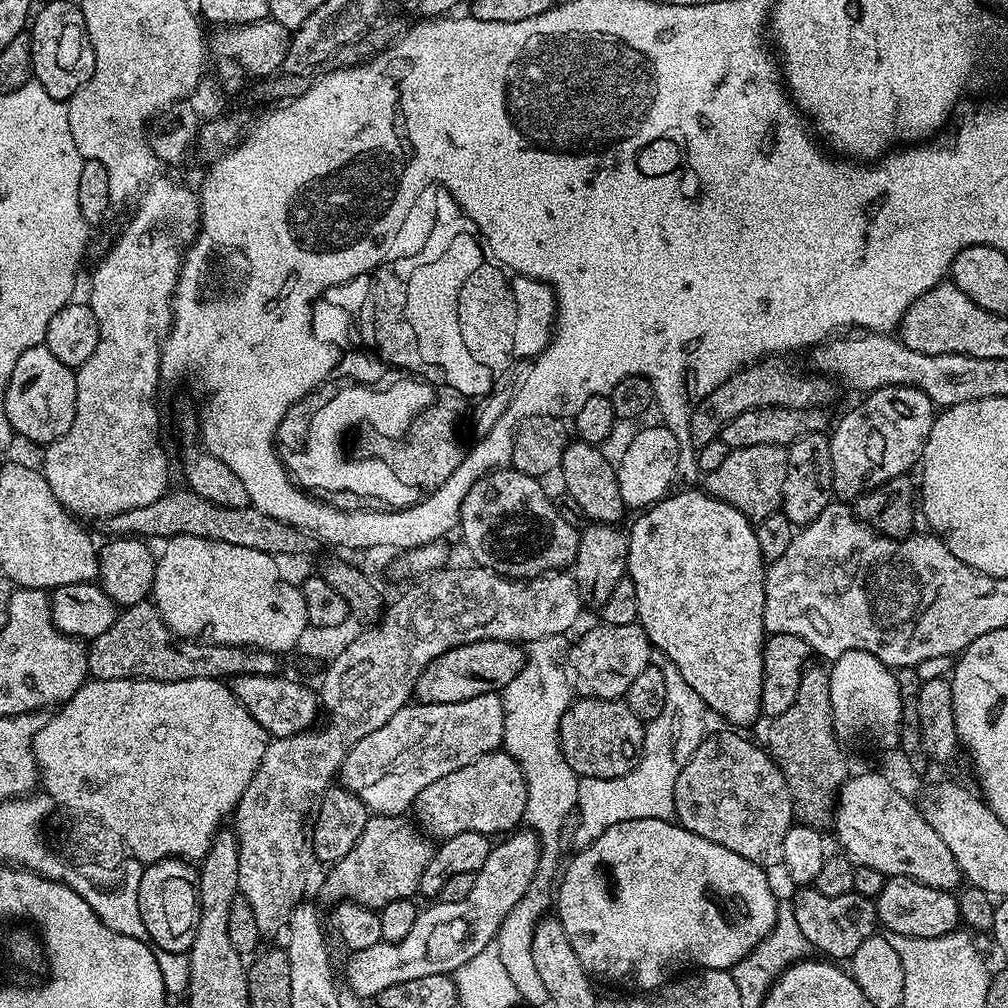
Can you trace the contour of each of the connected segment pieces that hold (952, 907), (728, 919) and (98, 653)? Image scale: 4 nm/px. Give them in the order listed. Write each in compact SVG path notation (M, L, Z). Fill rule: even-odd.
M905 876L887 877L880 893L874 897L876 918L885 929L894 934L914 938L938 938L961 927L958 899L951 891L931 888L914 878Z
M638 818L618 822L610 826L590 846L579 849L576 857L568 864L568 869L563 869L558 880L558 892L560 897L555 897L554 912L562 922L562 930L566 930L566 938L570 946L574 946L574 954L578 954L578 962L593 978L601 976L604 980L613 980L620 984L625 980L628 984L637 984L640 990L655 990L664 987L677 974L688 969L707 970L718 968L730 970L740 960L746 959L770 934L770 930L776 925L776 909L778 899L772 893L772 884L768 881L769 873L759 868L754 862L742 858L742 854L734 854L734 850L726 850L726 846L718 846L718 842L710 842L698 834L683 828L680 823L672 820L659 820L658 818Z
M129 604L117 615L113 625L87 645L88 675L93 680L157 680L158 682L191 682L194 678L227 681L233 676L277 675L277 653L261 648L243 648L233 644L214 644L203 638L181 638L169 630L155 604Z

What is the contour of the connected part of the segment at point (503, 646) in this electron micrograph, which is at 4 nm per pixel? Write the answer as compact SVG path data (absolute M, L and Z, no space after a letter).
M479 640L466 646L454 646L446 654L438 654L422 674L414 693L421 704L445 704L446 702L466 702L478 698L478 694L499 693L522 670L525 649L511 640Z

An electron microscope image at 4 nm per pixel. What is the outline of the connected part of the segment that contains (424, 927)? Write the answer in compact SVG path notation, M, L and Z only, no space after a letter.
M516 830L511 834L505 835L504 840L493 843L490 854L486 858L486 862L480 868L480 871L475 873L474 879L476 880L472 884L472 889L468 892L468 897L465 900L444 900L441 899L439 902L432 902L428 909L417 911L416 921L414 922L414 930L410 930L410 934L406 934L406 938L402 938L396 944L385 944L383 942L369 946L367 950L358 950L352 957L352 961L348 964L348 984L347 987L351 991L355 992L357 996L361 998L371 998L377 996L382 990L386 990L390 986L398 986L402 982L410 982L414 978L426 978L427 976L446 976L449 974L455 974L460 967L466 966L471 959L476 955L482 953L482 950L486 949L486 946L490 946L496 939L498 930L502 926L502 922L506 918L506 914L510 914L510 910L514 910L516 903L524 896L526 890L532 885L532 879L536 876L536 871L540 865L540 839L537 838L535 832L531 830Z

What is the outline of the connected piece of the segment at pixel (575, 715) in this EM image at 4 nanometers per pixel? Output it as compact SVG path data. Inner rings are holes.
M576 698L566 710L560 726L560 749L577 777L618 778L632 772L644 749L645 721L638 719L623 699Z

